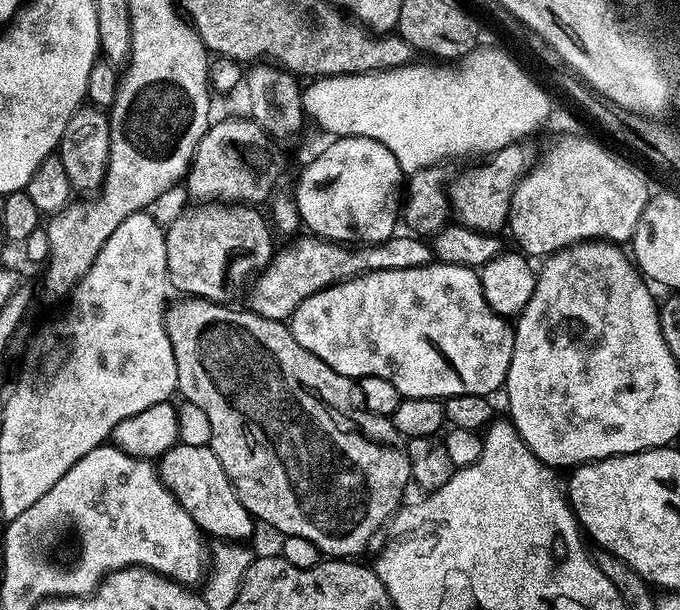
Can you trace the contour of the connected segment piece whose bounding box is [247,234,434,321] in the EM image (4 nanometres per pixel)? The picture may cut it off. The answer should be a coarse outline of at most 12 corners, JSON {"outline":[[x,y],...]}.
{"outline":[[300,234],[255,277],[247,307],[287,321],[331,284],[433,263],[415,234],[349,246]]}

